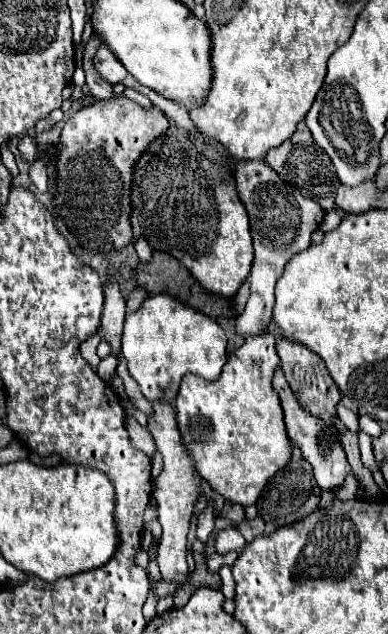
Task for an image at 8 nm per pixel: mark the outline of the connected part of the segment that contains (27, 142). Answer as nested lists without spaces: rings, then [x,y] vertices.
[[[22,137],[18,143],[20,153],[24,155],[24,159],[34,159],[36,157],[36,141],[32,137]]]

